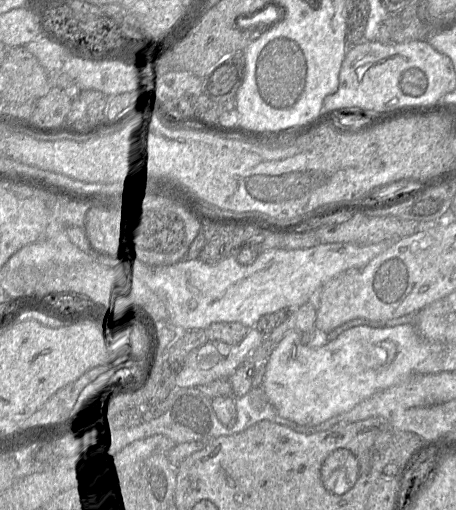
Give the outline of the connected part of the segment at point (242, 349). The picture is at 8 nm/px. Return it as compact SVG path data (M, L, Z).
M256 327L250 328L244 339L234 346L220 341L207 341L186 356L176 375L176 387L196 388L220 378L229 378L240 365L250 358L261 342L262 335Z

